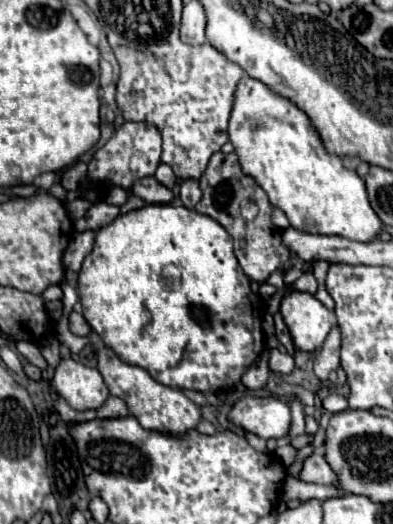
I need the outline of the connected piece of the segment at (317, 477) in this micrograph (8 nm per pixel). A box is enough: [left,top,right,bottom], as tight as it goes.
[299,452,337,484]

